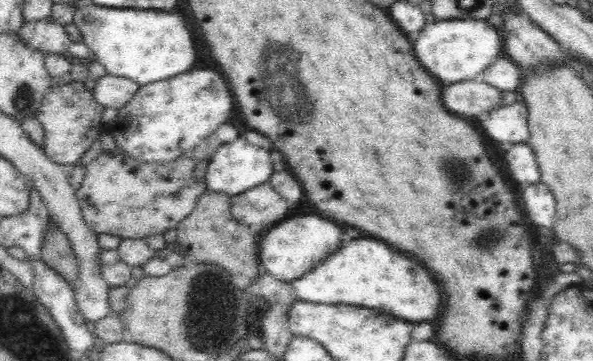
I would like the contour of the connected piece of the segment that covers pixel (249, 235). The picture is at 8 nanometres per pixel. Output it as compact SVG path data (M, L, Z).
M209 191L197 196L197 204L189 216L185 216L177 226L174 241L175 251L181 254L184 265L210 263L223 268L229 274L242 274L254 281L261 273L257 255L258 236L248 226L239 224L230 211L231 199L223 192Z

